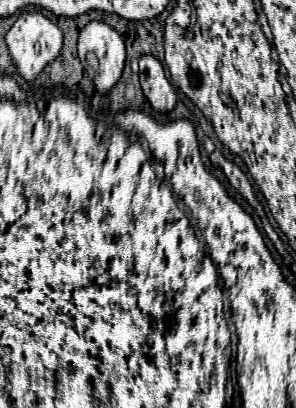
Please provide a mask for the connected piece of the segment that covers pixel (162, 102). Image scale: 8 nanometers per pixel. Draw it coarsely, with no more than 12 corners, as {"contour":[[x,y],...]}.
{"contour":[[153,55],[139,59],[139,81],[153,109],[167,113],[177,97]]}

